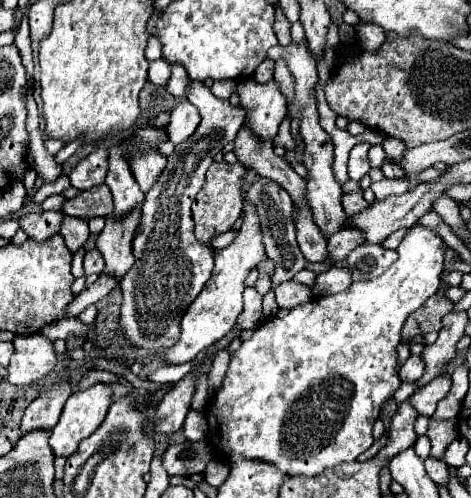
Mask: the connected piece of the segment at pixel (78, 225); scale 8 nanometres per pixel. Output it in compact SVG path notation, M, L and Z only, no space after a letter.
M64 216L64 222L62 222L62 230L60 234L64 236L66 240L66 246L76 252L84 246L84 242L88 240L90 232L88 232L88 222L82 220L82 218L70 218L70 216Z

